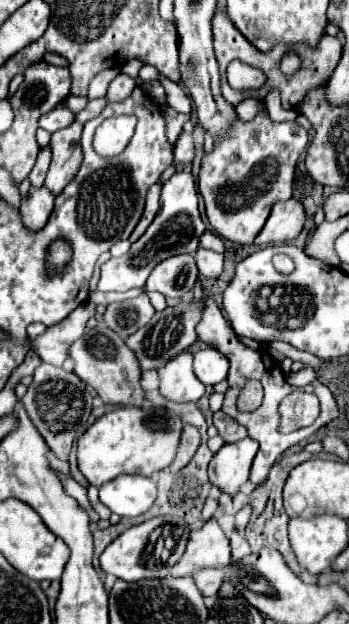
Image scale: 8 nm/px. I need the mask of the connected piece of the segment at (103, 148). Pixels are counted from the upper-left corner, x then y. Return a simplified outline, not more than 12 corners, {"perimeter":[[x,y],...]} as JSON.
{"perimeter":[[111,116],[95,132],[93,148],[117,156],[137,118]]}

